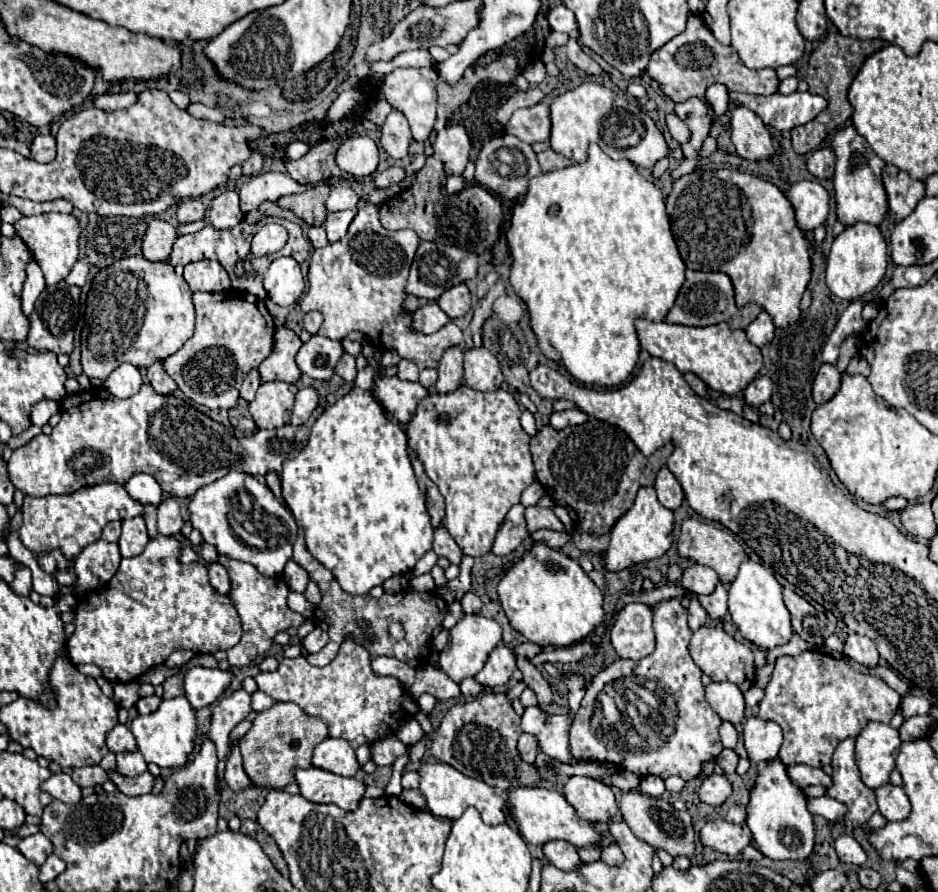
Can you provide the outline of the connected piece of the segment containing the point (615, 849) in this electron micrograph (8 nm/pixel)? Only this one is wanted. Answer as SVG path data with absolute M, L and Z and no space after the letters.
M609 845L601 851L601 861L605 861L607 865L621 865L623 863L623 851L619 849L619 845Z

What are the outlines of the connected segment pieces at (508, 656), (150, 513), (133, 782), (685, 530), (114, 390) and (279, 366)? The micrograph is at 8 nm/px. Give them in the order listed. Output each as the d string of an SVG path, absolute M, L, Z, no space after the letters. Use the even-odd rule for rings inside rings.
M499 643L487 657L483 669L475 675L475 681L489 687L501 687L515 671L515 655L505 643Z
M147 505L143 517L145 517L145 523L147 523L149 535L155 537L157 535L157 507L155 505Z
M109 771L109 781L115 783L115 787L125 795L145 795L151 793L153 787L153 775L149 771L137 775L137 777L125 777L119 771Z
M689 517L681 523L681 531L677 537L677 553L683 561L691 561L691 563L699 563L699 565L707 565L707 567L715 569L723 585L731 583L737 577L741 561L747 559L743 547L737 543L737 539L731 531L727 531L715 523L705 523L705 521L699 521L693 517Z
M123 363L121 367L117 367L105 381L103 381L103 387L117 399L127 399L127 397L133 397L135 393L139 393L141 389L141 373L139 369L135 369L133 365L129 363Z
M277 327L275 329L275 343L271 355L259 365L261 381L285 381L295 383L301 377L301 371L295 363L295 355L301 347L299 337L295 331Z

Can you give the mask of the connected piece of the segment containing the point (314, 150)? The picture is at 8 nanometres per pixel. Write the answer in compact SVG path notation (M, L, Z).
M337 139L317 143L309 149L307 155L295 161L287 161L285 169L297 183L317 183L329 177L345 177L343 171L333 163L337 151Z

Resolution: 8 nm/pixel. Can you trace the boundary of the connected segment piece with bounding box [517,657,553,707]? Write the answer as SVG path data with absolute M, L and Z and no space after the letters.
M517 657L517 667L521 669L523 673L523 681L529 689L535 691L537 699L539 699L539 705L541 707L547 707L553 703L553 695L551 695L551 689L549 689L549 683L543 679L543 675L523 657Z

